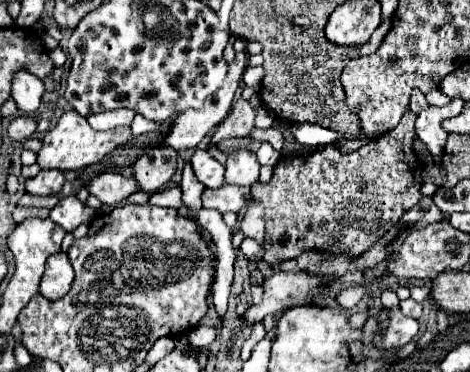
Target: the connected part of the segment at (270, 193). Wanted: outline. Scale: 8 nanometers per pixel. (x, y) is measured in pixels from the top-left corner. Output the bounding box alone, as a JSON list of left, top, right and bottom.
[251,109,423,267]

